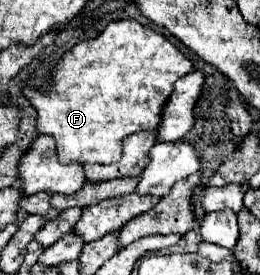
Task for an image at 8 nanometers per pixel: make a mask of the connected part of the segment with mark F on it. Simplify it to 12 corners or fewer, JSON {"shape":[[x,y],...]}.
{"shape":[[116,20],[24,88],[58,158],[112,164],[192,62]]}

